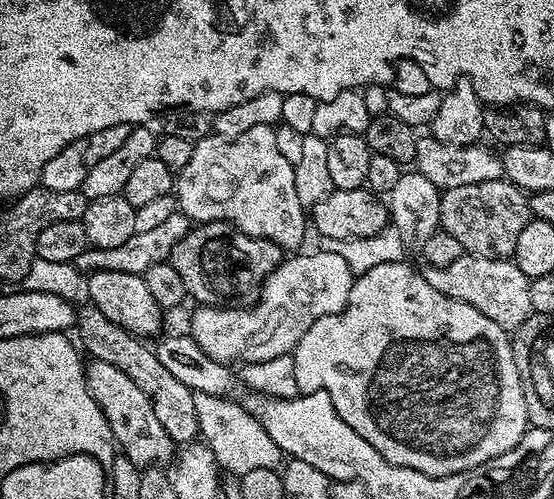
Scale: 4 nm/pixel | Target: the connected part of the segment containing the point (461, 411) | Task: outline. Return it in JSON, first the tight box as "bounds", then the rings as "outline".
{"bounds":[292,260,530,476],"outline":[[[398,260],[373,266],[355,279],[346,307],[341,312],[320,318],[312,326],[308,326],[308,334],[300,338],[292,353],[296,386],[302,394],[326,392],[330,395],[332,406],[336,406],[340,418],[344,418],[344,422],[348,422],[348,426],[352,426],[352,430],[356,430],[360,438],[372,442],[372,446],[376,446],[376,450],[380,450],[380,454],[388,462],[420,470],[420,474],[429,476],[460,474],[512,450],[520,442],[520,438],[524,438],[530,419],[524,402],[524,386],[520,370],[516,366],[516,358],[510,345],[511,337],[507,329],[496,326],[496,322],[492,322],[492,318],[487,318],[485,314],[480,314],[476,306],[468,306],[468,302],[460,302],[456,298],[440,294],[440,290],[432,290],[432,286],[428,286],[428,282],[422,277],[421,271],[406,263]]]}

